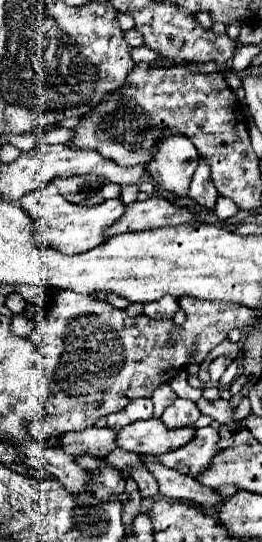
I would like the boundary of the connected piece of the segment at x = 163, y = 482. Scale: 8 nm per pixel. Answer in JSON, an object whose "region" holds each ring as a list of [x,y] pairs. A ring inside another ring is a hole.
{"region":[[[146,460],[146,468],[156,476],[160,494],[172,500],[188,500],[196,502],[202,508],[214,508],[224,502],[224,496],[218,494],[214,488],[204,488],[194,476],[182,474],[178,470],[170,470],[154,460]]]}

